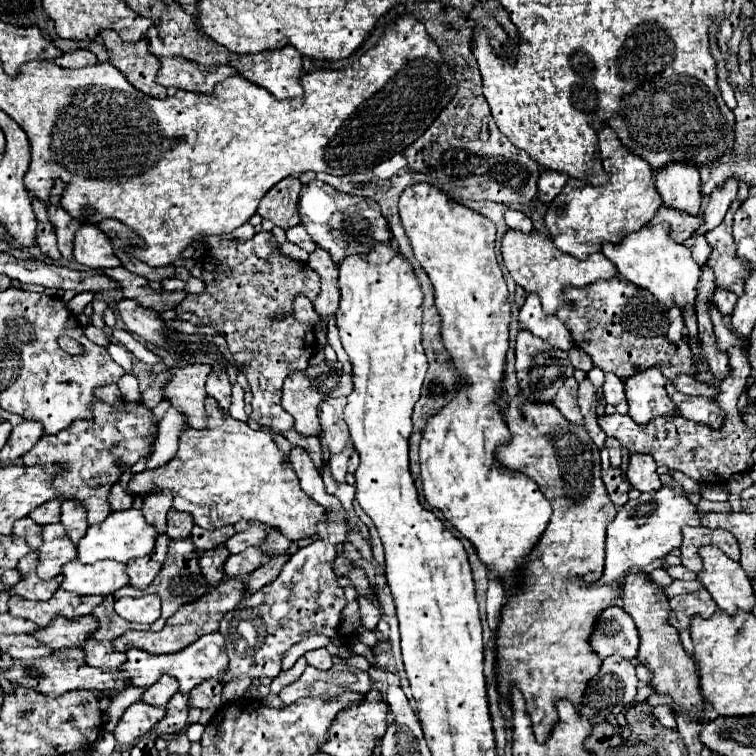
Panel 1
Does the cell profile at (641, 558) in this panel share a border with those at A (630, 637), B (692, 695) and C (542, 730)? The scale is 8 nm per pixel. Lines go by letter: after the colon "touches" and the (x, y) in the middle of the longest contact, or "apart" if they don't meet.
A: apart
B: touches (629, 570)
C: touches (605, 555)

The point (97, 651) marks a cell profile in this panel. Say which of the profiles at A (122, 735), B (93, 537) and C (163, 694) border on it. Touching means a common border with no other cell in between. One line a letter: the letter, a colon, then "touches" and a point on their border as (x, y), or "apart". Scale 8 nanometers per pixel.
A: apart
B: apart
C: apart

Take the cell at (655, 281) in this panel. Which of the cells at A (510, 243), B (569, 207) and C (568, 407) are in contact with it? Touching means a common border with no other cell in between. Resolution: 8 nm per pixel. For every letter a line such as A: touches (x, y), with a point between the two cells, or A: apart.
A: touches (610, 261)
B: touches (622, 236)
C: apart

